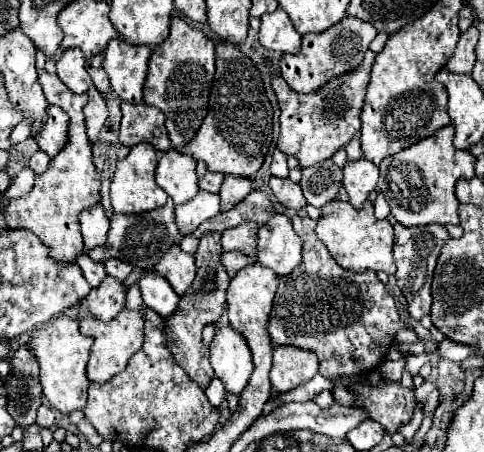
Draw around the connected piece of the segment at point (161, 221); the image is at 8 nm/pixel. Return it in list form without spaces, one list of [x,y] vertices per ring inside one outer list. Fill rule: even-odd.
[[[167,200],[163,208],[157,208],[153,212],[137,214],[137,216],[125,216],[125,214],[113,214],[111,216],[111,228],[107,234],[107,244],[97,246],[89,250],[89,258],[95,262],[105,262],[109,258],[123,258],[131,266],[139,266],[143,270],[151,270],[157,260],[165,254],[165,248],[175,244],[175,238],[179,236],[177,232],[177,222],[173,220],[173,202]]]

